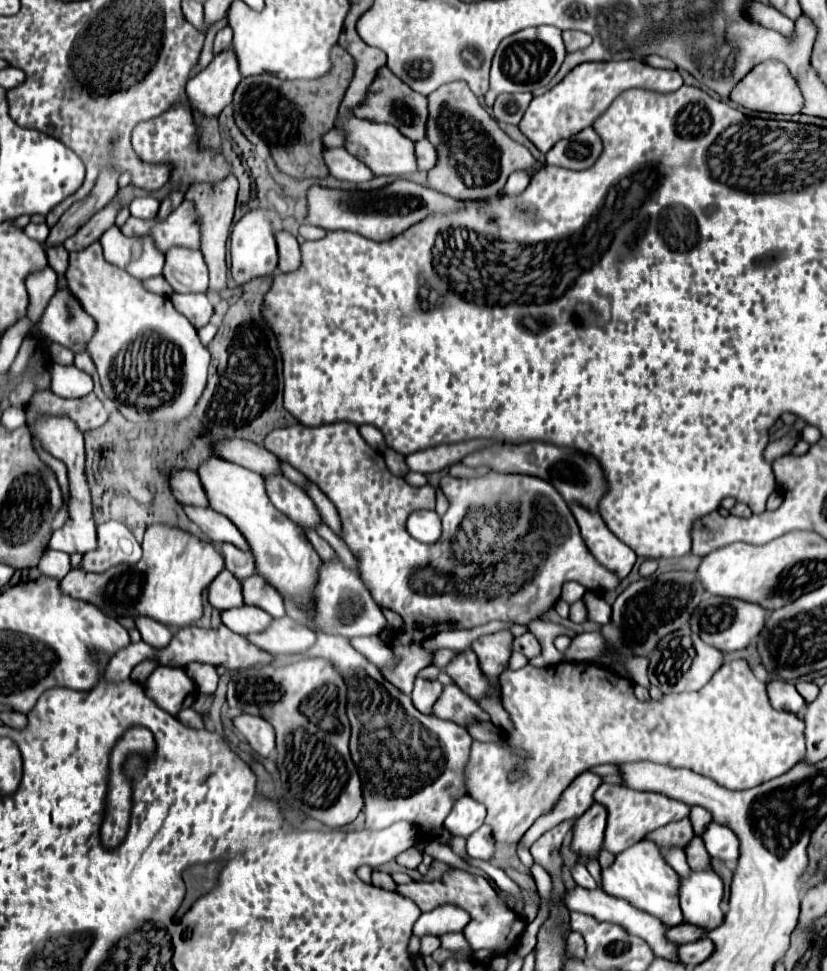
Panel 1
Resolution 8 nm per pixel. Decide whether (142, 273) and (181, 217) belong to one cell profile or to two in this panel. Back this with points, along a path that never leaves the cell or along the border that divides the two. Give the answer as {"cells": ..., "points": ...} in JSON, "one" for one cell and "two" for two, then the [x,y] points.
{"cells":"two","points":[[119,228],[121,233],[127,237],[152,238],[152,240],[155,240],[156,248],[164,254]]}

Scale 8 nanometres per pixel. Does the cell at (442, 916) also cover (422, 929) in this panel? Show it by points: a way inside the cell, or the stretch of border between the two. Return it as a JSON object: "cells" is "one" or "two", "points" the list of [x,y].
{"cells":"one","points":[[421,928]]}

